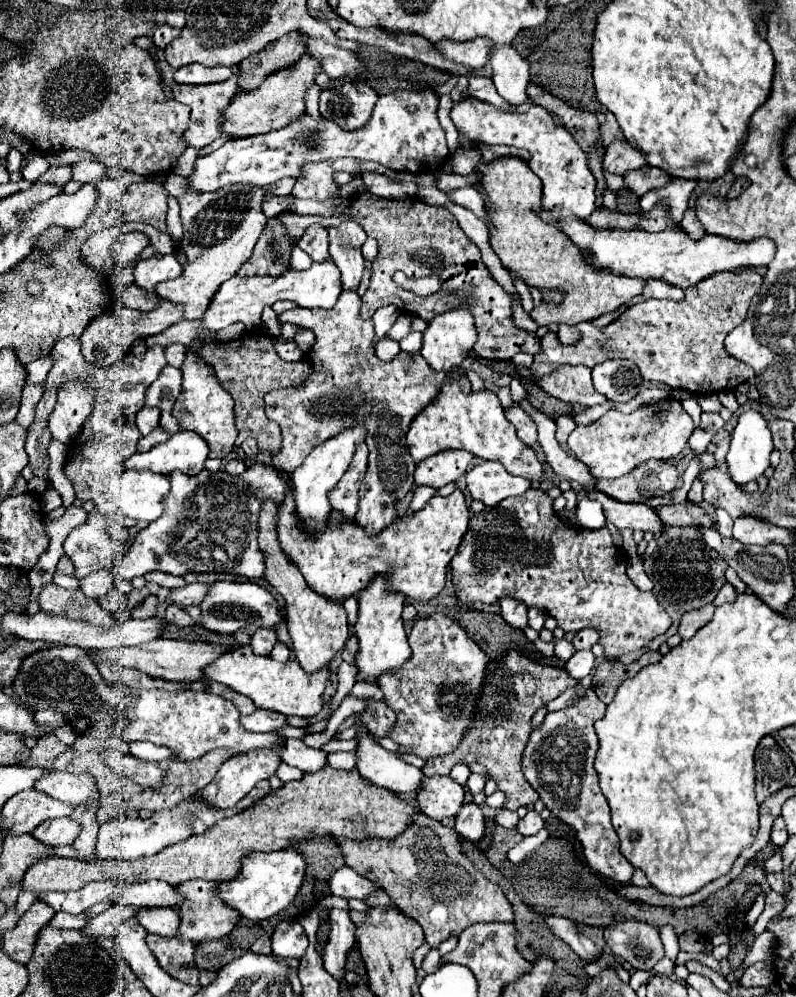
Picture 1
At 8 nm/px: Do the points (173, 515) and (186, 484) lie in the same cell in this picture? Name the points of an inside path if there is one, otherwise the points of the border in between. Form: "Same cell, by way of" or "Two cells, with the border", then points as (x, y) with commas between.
Same cell, by way of (179, 500)

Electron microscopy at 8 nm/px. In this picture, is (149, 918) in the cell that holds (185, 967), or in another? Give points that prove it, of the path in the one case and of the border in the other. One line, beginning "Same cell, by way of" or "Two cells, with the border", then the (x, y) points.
Two cells, with the border (148, 934), (154, 933), (155, 935), (160, 935), (162, 938), (165, 939), (180, 938)

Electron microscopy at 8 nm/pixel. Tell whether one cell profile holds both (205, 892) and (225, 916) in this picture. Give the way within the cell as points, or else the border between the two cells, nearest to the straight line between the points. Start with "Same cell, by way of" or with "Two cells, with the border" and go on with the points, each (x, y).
Same cell, by way of (216, 903)

